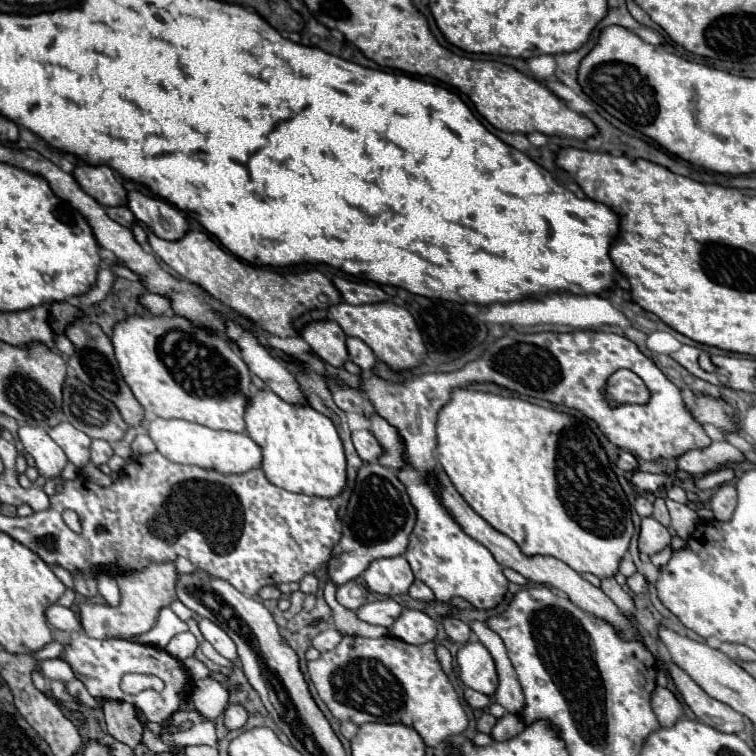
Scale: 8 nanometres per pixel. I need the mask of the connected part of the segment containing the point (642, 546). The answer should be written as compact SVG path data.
M643 518L641 534L639 534L639 550L653 556L667 548L671 542L671 534L665 526L661 526L655 518Z

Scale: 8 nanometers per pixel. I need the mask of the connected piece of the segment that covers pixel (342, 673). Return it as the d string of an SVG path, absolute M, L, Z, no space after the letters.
M343 636L337 648L323 652L317 660L309 662L307 668L321 700L327 704L337 720L351 720L355 724L403 722L407 726L413 726L427 746L437 746L441 740L453 734L461 734L467 728L467 716L457 698L457 692L453 690L447 674L443 672L435 656L435 642L425 646L411 646L393 636L375 640L361 636Z

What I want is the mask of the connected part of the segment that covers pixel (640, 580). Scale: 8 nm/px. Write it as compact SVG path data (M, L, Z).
M633 574L631 578L627 578L627 586L635 592L635 594L639 594L639 592L647 592L647 588L649 588L649 582L645 580L645 576L643 574Z

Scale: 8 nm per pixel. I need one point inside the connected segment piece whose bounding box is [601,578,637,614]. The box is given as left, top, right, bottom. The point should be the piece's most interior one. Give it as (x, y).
(624, 602)

